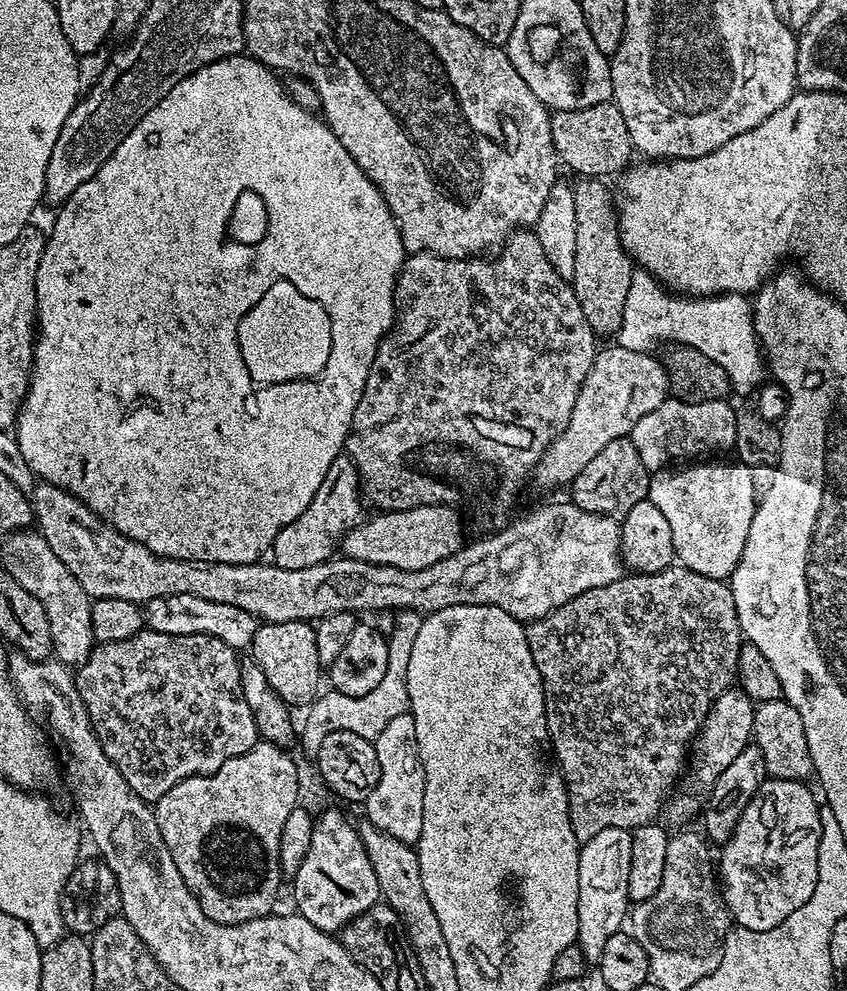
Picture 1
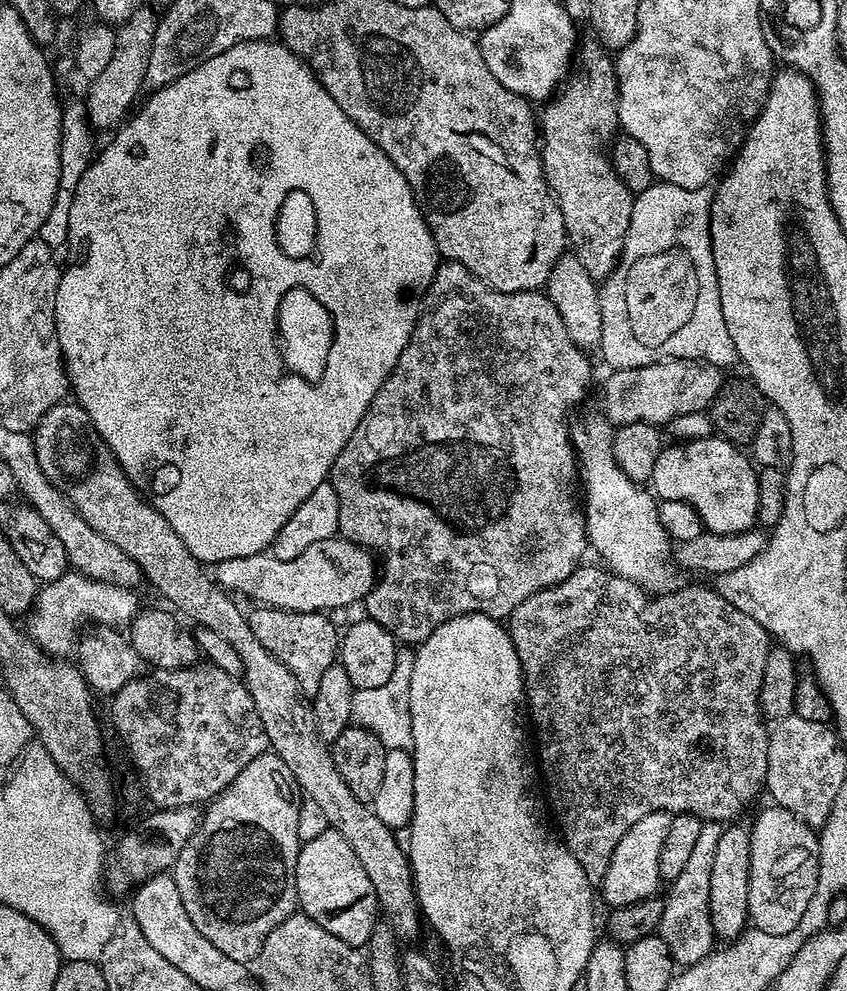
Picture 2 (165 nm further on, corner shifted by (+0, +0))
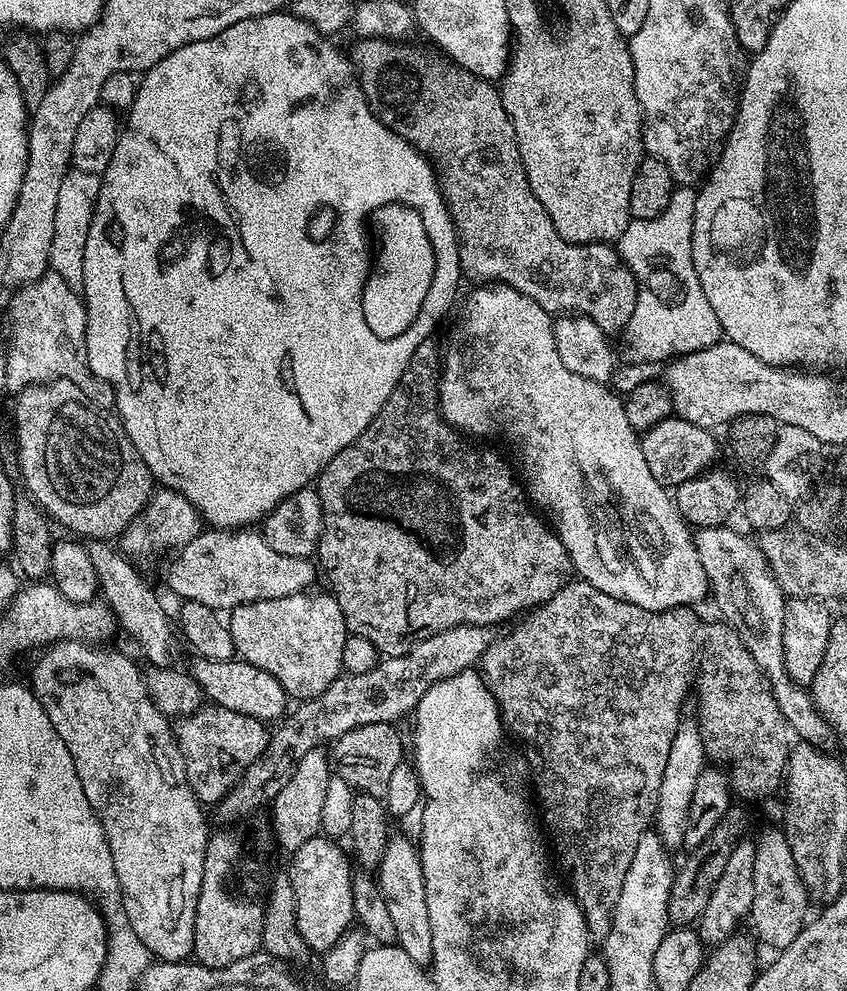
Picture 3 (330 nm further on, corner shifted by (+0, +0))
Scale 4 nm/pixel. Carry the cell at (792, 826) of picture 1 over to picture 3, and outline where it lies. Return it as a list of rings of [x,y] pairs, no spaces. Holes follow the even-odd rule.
[[[779,827],[766,829],[760,840],[755,841],[755,846],[754,902],[750,921],[752,920],[752,928],[756,931],[755,939],[761,945],[769,944],[773,950],[779,950],[790,946],[790,942],[794,942],[794,938],[798,938],[798,934],[804,929],[810,907],[808,891],[804,889],[794,854],[790,854],[790,846]]]

